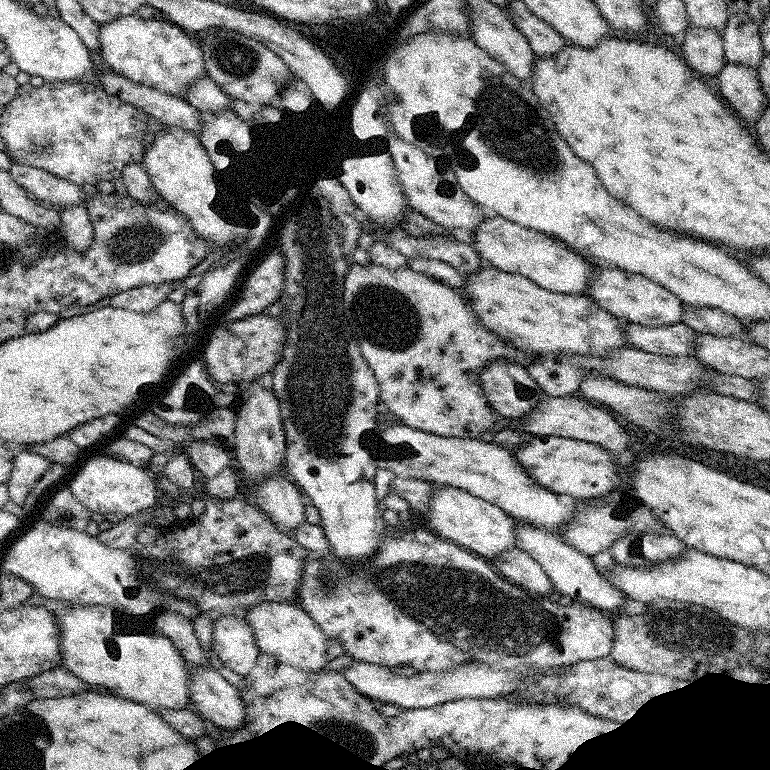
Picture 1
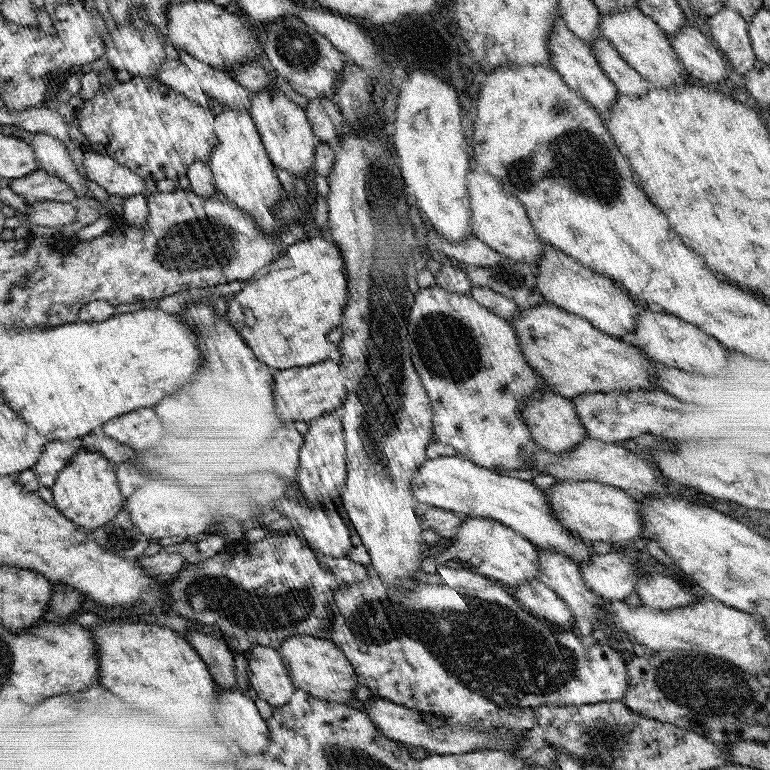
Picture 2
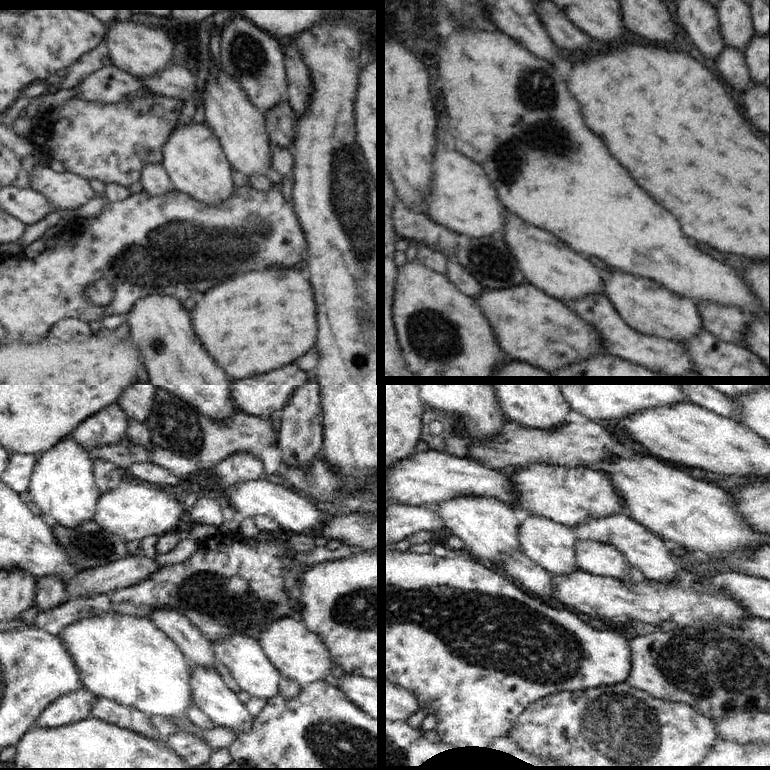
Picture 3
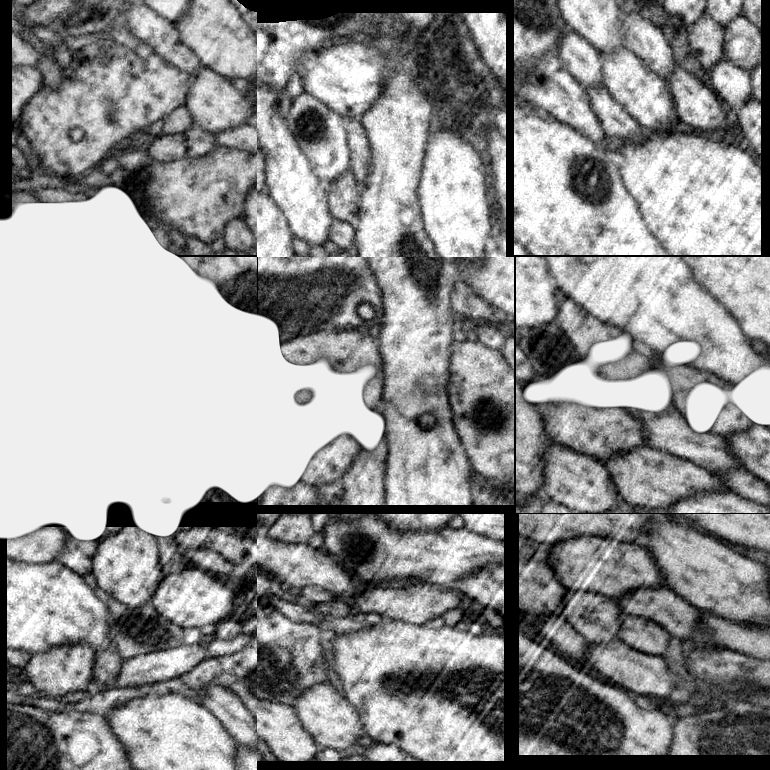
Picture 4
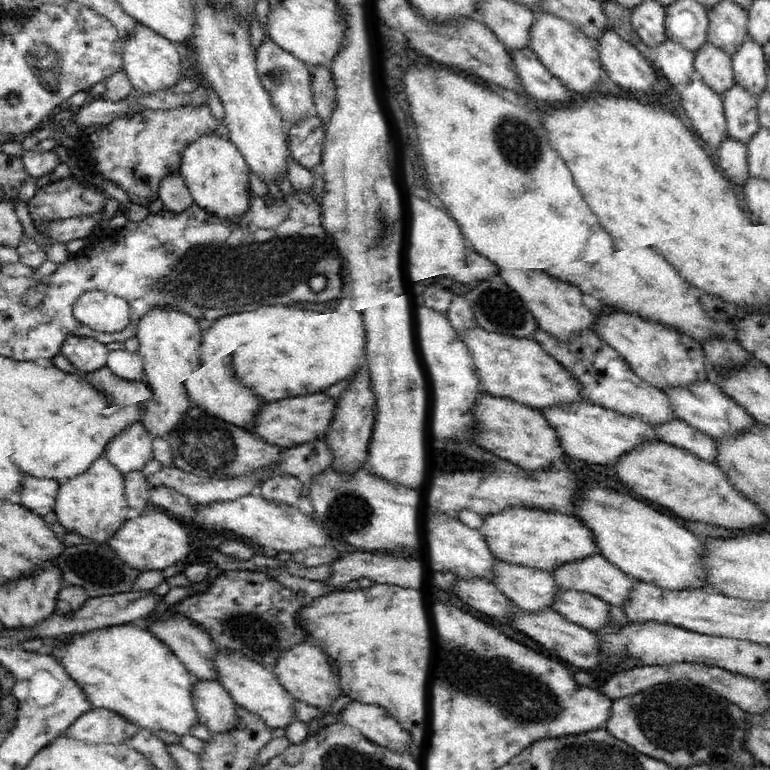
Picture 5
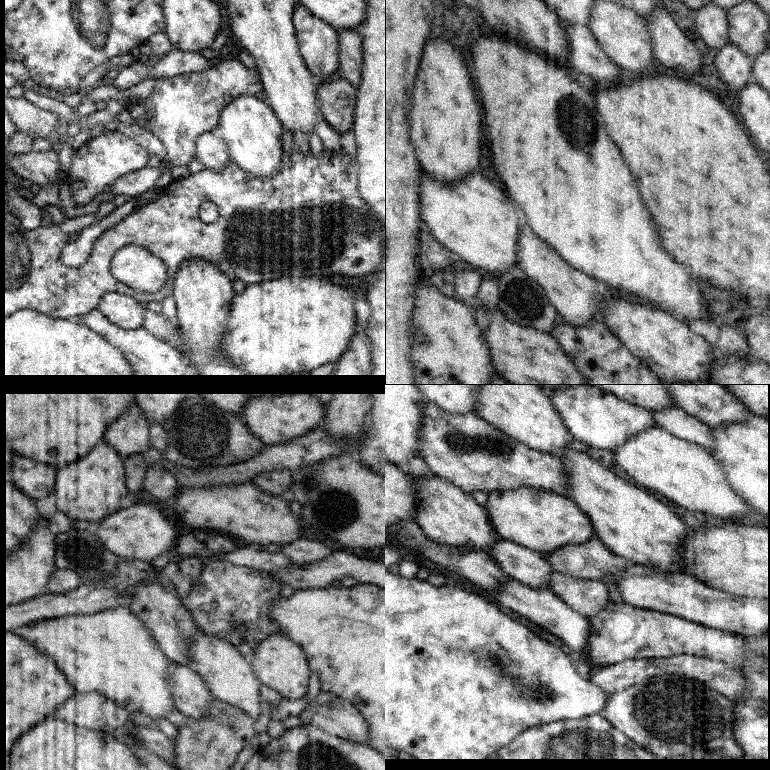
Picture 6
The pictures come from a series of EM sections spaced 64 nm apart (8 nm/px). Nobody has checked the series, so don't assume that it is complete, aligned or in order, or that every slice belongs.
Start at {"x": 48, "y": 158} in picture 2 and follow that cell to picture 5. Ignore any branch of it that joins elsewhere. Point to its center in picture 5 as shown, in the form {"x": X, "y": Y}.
{"x": 5, "y": 172}

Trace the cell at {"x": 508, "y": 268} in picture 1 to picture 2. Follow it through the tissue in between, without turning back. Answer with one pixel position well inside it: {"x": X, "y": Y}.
{"x": 576, "y": 289}

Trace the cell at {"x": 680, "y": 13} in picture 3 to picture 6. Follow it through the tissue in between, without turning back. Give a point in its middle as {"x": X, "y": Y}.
{"x": 760, "y": 116}

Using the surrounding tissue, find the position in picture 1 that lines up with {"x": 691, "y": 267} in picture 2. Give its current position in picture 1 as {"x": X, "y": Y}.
{"x": 624, "y": 213}

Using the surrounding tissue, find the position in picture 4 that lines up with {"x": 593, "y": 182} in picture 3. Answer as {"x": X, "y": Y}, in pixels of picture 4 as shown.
{"x": 658, "y": 281}

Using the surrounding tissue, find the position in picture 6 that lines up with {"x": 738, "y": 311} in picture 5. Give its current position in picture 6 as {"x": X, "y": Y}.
{"x": 754, "y": 317}

